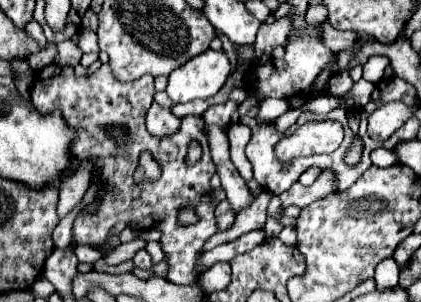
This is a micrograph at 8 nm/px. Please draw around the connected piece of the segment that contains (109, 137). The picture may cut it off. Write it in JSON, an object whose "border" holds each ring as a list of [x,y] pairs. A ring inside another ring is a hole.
{"border":[[[50,64],[42,72],[38,72],[34,86],[30,90],[34,106],[48,114],[50,110],[62,110],[64,120],[68,120],[70,128],[78,132],[78,138],[74,142],[74,168],[90,158],[94,164],[100,164],[102,168],[102,180],[108,180],[108,186],[102,188],[102,202],[98,208],[98,214],[94,216],[76,216],[74,222],[74,236],[76,244],[88,244],[88,246],[100,246],[104,244],[110,228],[116,222],[142,222],[142,228],[158,228],[162,232],[162,252],[164,260],[168,264],[166,280],[172,284],[196,284],[194,276],[194,264],[198,262],[198,256],[202,254],[204,242],[218,230],[216,218],[214,218],[214,206],[212,206],[212,186],[210,178],[214,176],[216,168],[210,160],[206,136],[202,132],[204,118],[202,116],[184,116],[180,122],[178,132],[170,142],[162,142],[162,138],[156,138],[148,134],[144,126],[146,110],[150,108],[150,102],[154,98],[154,78],[142,76],[134,82],[120,82],[112,74],[110,64],[102,64],[100,70],[94,74],[76,78],[72,66],[56,66]],[[192,140],[198,140],[202,146],[202,158],[196,162],[196,166],[186,164],[188,146]],[[148,150],[154,160],[162,168],[162,176],[154,182],[134,180],[134,170],[138,168],[140,154]],[[182,206],[194,206],[198,214],[198,222],[194,226],[178,226],[176,216]]]}

